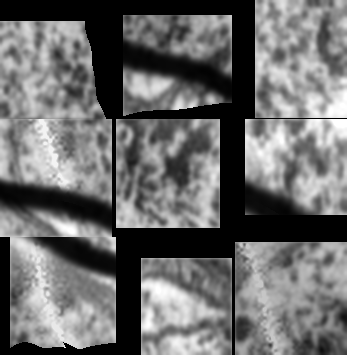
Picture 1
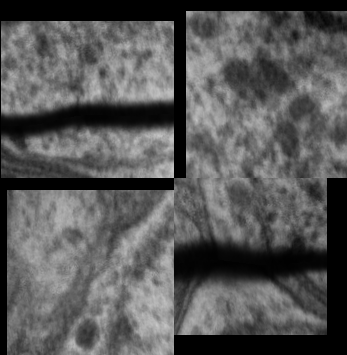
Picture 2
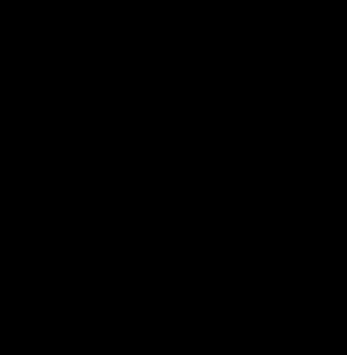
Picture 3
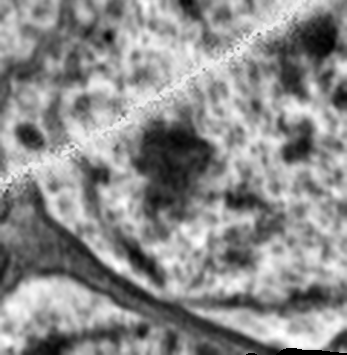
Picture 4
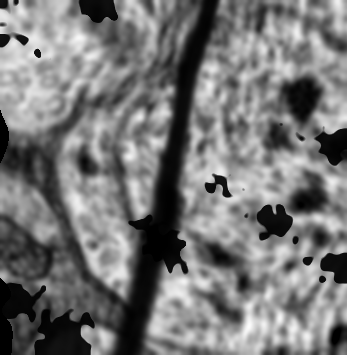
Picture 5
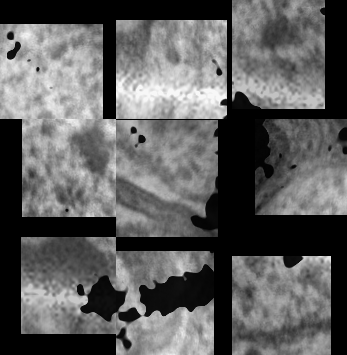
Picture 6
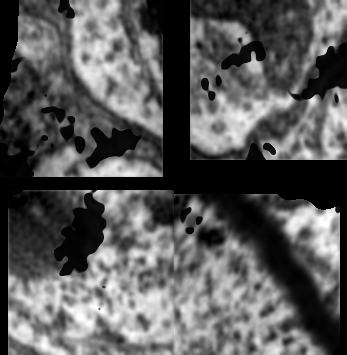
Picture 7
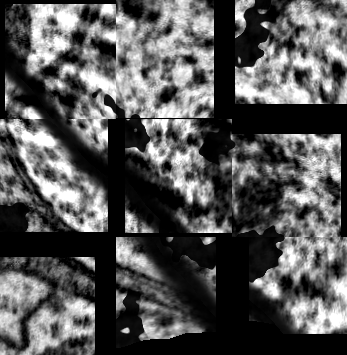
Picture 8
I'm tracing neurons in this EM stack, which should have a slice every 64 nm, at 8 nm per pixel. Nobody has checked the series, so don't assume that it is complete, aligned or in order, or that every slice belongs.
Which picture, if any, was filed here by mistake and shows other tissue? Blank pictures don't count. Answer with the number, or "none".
none

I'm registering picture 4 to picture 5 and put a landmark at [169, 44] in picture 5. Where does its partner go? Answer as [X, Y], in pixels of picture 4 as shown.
[87, 12]

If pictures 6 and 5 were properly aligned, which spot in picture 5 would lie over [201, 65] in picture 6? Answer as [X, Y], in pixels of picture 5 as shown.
[125, 177]

